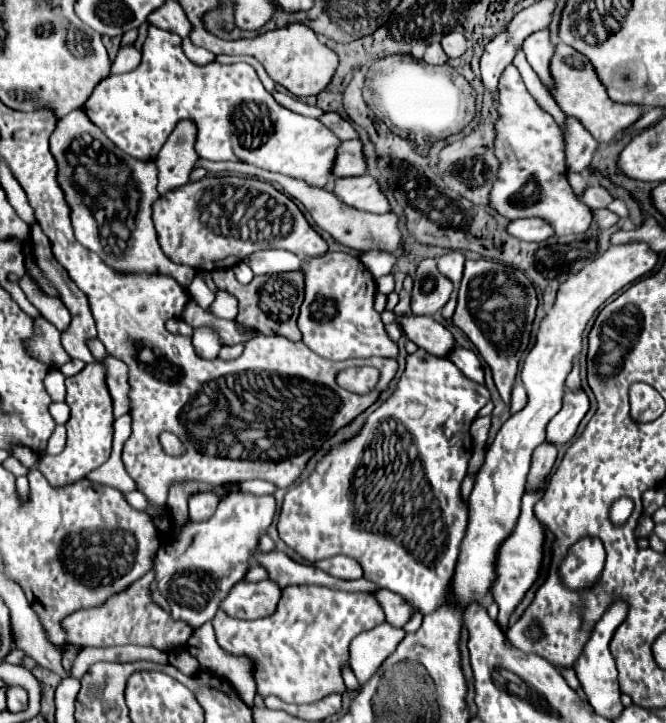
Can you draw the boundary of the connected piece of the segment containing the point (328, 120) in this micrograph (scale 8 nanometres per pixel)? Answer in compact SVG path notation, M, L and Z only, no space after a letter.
M325 113L323 117L319 117L319 121L329 127L341 141L347 141L347 139L357 139L357 131L351 127L351 123L347 119L343 119L339 113Z

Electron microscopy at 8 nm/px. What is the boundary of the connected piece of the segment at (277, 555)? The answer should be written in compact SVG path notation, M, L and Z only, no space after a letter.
M271 551L271 553L255 553L255 561L261 563L269 571L269 579L277 581L281 587L283 585L323 585L329 589L341 589L341 591L359 591L359 593L369 593L373 595L379 585L367 581L367 579L357 579L357 581L343 581L327 575L325 571L317 569L315 565L303 565L293 561L289 555L281 551Z

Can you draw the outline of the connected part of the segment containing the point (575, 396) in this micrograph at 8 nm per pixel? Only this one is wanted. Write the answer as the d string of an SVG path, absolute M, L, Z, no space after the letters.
M567 391L563 397L561 411L547 425L547 443L555 445L555 447L569 443L573 439L573 435L577 433L577 427L579 427L581 419L585 417L587 409L589 409L589 399L583 391L579 391L579 393Z

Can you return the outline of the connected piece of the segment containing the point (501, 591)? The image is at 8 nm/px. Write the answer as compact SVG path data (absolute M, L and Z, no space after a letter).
M543 491L539 493L525 493L523 501L525 501L525 509L521 509L519 521L513 529L513 533L509 535L509 539L501 545L499 555L497 555L497 581L491 589L495 603L499 605L499 617L497 623L503 631L507 631L509 625L509 617L515 611L515 607L523 601L525 593L533 587L533 583L539 577L541 571L541 563L543 563L543 545L545 545L545 529L543 525L537 521L537 517L533 515L533 505L541 499Z

